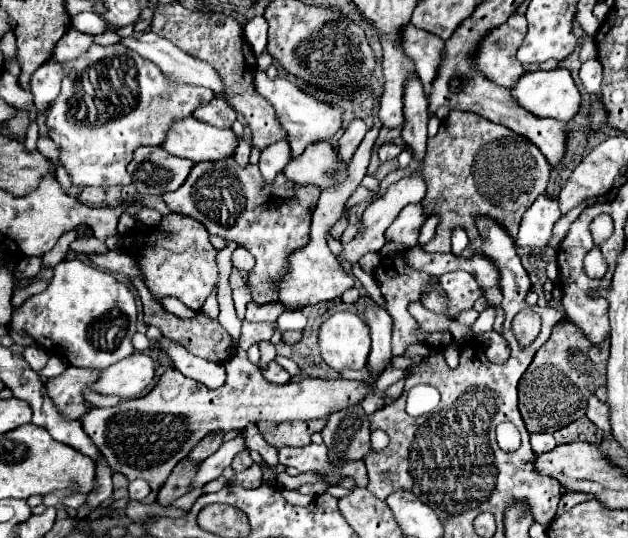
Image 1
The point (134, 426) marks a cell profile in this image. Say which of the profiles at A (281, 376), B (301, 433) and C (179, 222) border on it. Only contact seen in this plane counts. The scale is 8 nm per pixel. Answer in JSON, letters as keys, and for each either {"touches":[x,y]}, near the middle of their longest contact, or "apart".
{"A":{"touches":[270,380]},"B":{"touches":[291,420]},"C":{"touches":[217,268]}}

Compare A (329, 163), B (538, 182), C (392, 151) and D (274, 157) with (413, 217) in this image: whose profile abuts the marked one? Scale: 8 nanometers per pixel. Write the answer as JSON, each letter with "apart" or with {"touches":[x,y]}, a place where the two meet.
{"A":"apart","B":{"touches":[422,210]},"C":"apart","D":"apart"}

